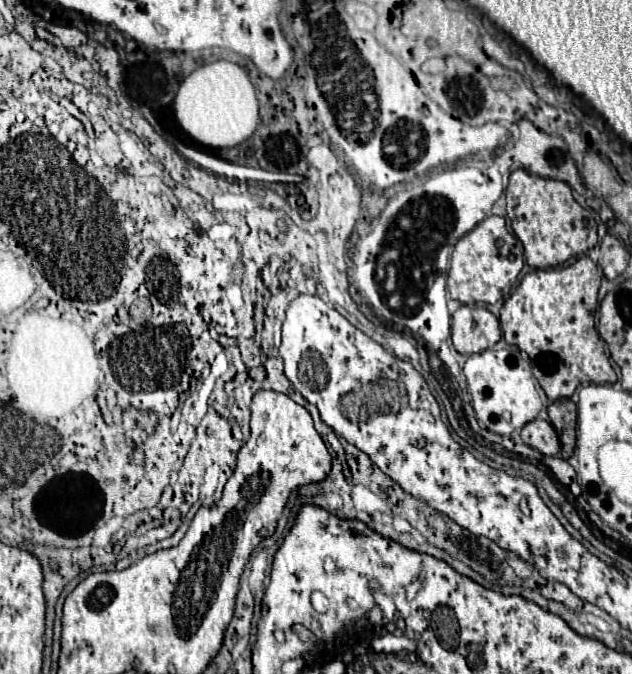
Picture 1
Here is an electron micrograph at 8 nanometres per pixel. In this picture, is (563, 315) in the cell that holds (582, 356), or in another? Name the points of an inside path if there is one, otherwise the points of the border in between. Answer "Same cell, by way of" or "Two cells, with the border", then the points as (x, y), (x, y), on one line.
Same cell, by way of (576, 340), (556, 327)

